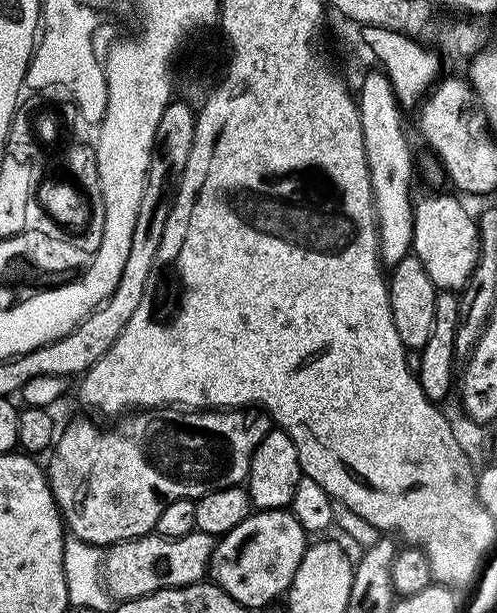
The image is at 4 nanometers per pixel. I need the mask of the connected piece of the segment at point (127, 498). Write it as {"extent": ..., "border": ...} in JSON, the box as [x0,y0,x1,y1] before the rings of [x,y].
{"extent":[45,407,273,547],"border":[[[179,407],[144,409],[124,416],[122,420],[115,424],[119,423],[120,425],[115,425],[112,429],[98,429],[91,421],[69,422],[64,429],[62,426],[61,432],[49,453],[51,462],[46,462],[45,465],[47,482],[51,484],[51,493],[55,496],[55,502],[59,507],[59,512],[63,515],[63,522],[69,530],[70,536],[100,547],[110,547],[122,541],[132,541],[138,537],[148,536],[154,530],[157,519],[161,516],[161,511],[165,511],[165,507],[169,503],[173,503],[173,499],[185,499],[186,497],[198,499],[204,497],[206,493],[212,493],[218,489],[234,489],[242,486],[249,475],[250,460],[253,459],[253,453],[257,450],[257,445],[261,443],[261,439],[265,438],[266,433],[273,428],[271,416],[258,407],[196,409],[194,411],[184,411]]]}

